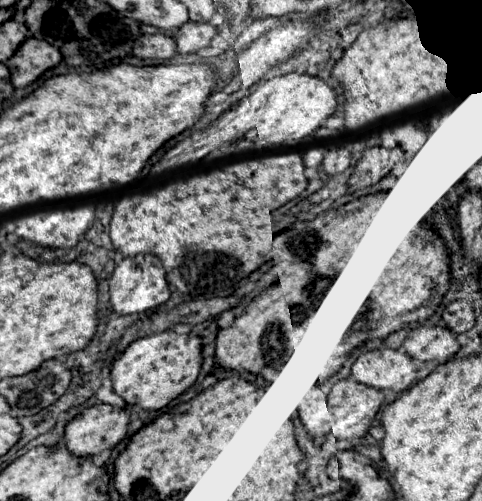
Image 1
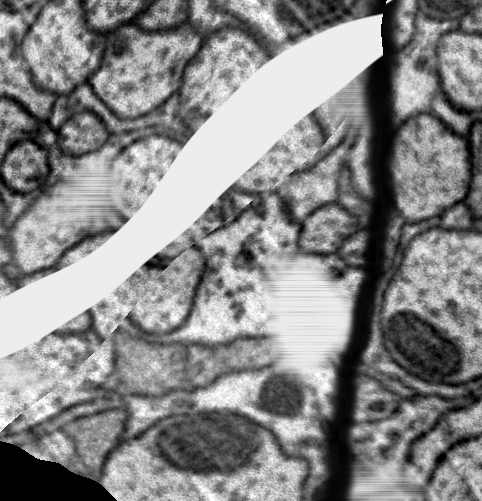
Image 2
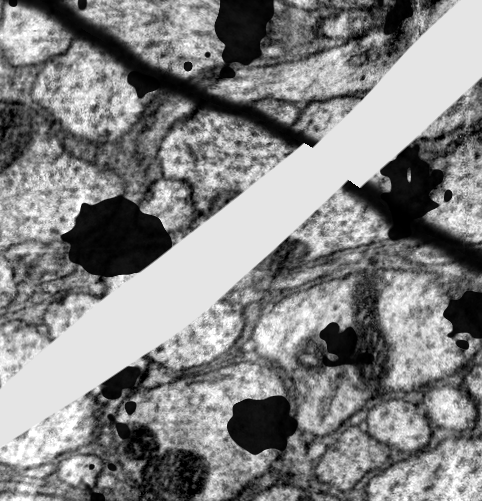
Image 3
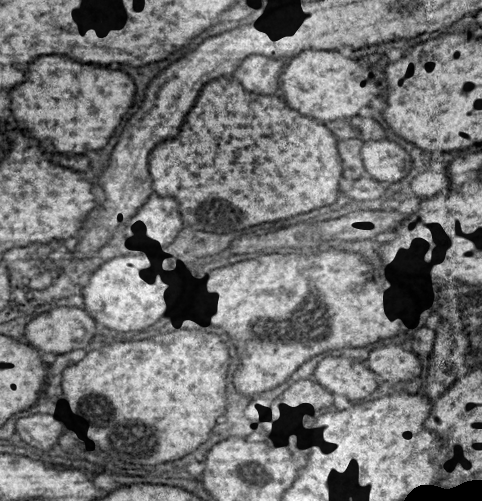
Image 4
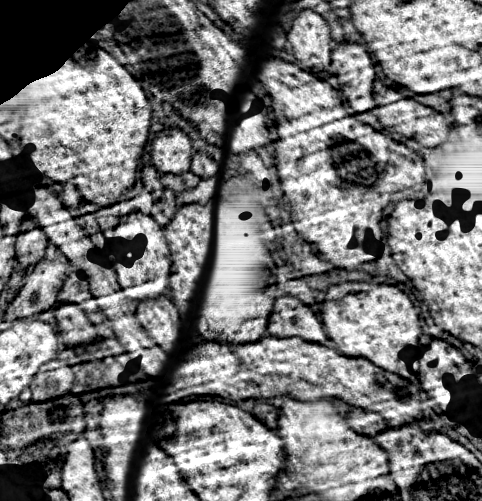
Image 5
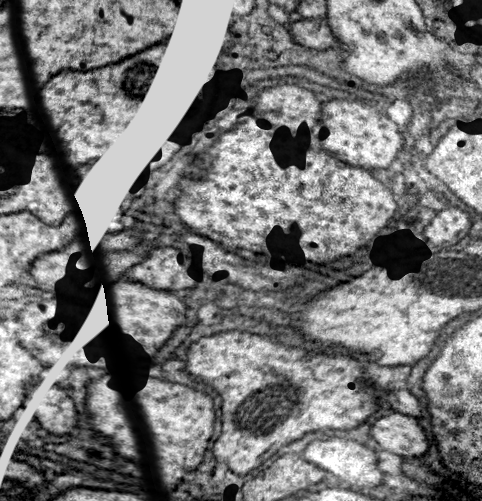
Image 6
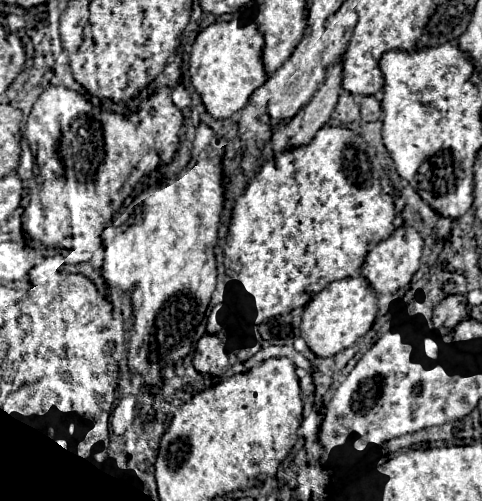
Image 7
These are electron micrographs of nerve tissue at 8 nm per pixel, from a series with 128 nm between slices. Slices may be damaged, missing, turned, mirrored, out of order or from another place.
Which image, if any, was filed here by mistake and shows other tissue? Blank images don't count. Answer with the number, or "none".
2

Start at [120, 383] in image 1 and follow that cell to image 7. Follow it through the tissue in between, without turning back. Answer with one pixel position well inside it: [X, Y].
[224, 69]

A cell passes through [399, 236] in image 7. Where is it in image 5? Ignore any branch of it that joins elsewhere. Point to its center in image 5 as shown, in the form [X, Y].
[159, 315]

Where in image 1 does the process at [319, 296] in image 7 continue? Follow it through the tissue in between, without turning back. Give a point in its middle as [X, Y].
[289, 107]

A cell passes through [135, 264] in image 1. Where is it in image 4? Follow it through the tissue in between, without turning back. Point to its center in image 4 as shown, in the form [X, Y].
[157, 223]

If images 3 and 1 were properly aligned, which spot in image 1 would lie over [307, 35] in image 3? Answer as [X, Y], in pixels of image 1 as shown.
[222, 78]

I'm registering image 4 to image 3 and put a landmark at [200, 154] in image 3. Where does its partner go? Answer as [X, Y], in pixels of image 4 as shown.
[187, 164]

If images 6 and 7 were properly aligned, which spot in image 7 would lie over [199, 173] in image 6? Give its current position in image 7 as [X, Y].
[358, 172]

